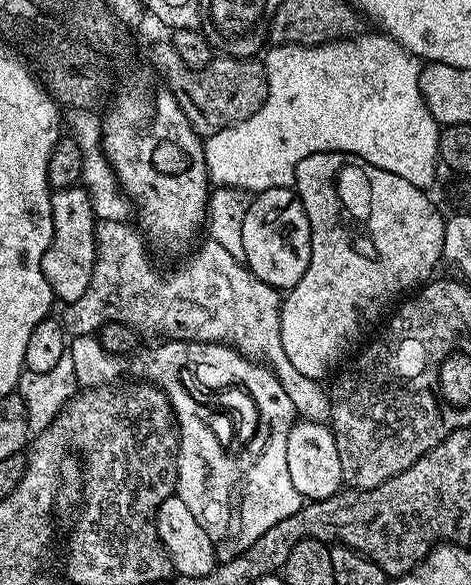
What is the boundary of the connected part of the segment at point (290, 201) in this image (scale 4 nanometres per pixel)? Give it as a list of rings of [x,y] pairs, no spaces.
[[[290,186],[260,190],[250,199],[245,212],[245,224],[241,224],[241,258],[247,269],[251,270],[265,284],[274,286],[280,292],[286,292],[305,276],[305,268],[309,268],[311,259],[311,225],[305,216],[303,201]]]

